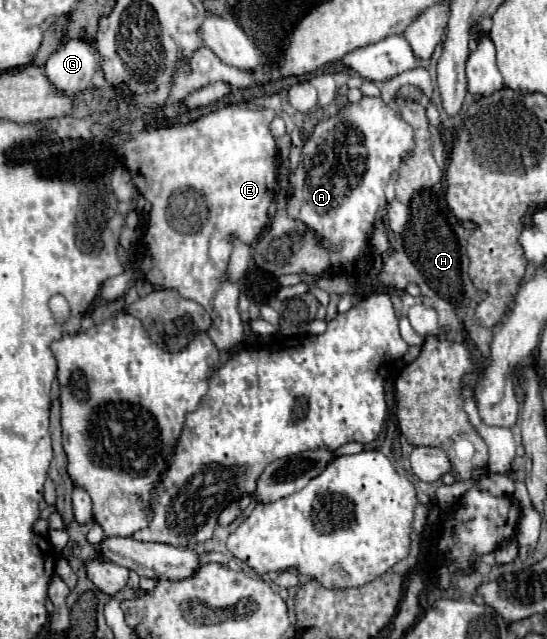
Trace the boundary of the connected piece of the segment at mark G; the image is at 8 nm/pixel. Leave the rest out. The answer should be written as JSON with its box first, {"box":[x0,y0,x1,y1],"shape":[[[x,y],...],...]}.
{"box":[44,39,98,95],"shape":[[[66,39],[46,61],[44,73],[60,91],[74,95],[90,85],[98,67],[94,43],[86,39]]]}

